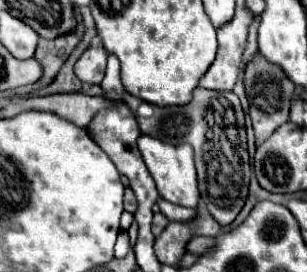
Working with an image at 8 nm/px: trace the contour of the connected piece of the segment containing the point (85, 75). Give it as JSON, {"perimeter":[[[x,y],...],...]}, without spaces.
{"perimeter":[[[101,45],[89,47],[81,55],[81,59],[75,63],[75,75],[79,77],[81,83],[99,85],[103,81],[103,75],[105,75],[105,63],[107,63],[105,49]]]}

